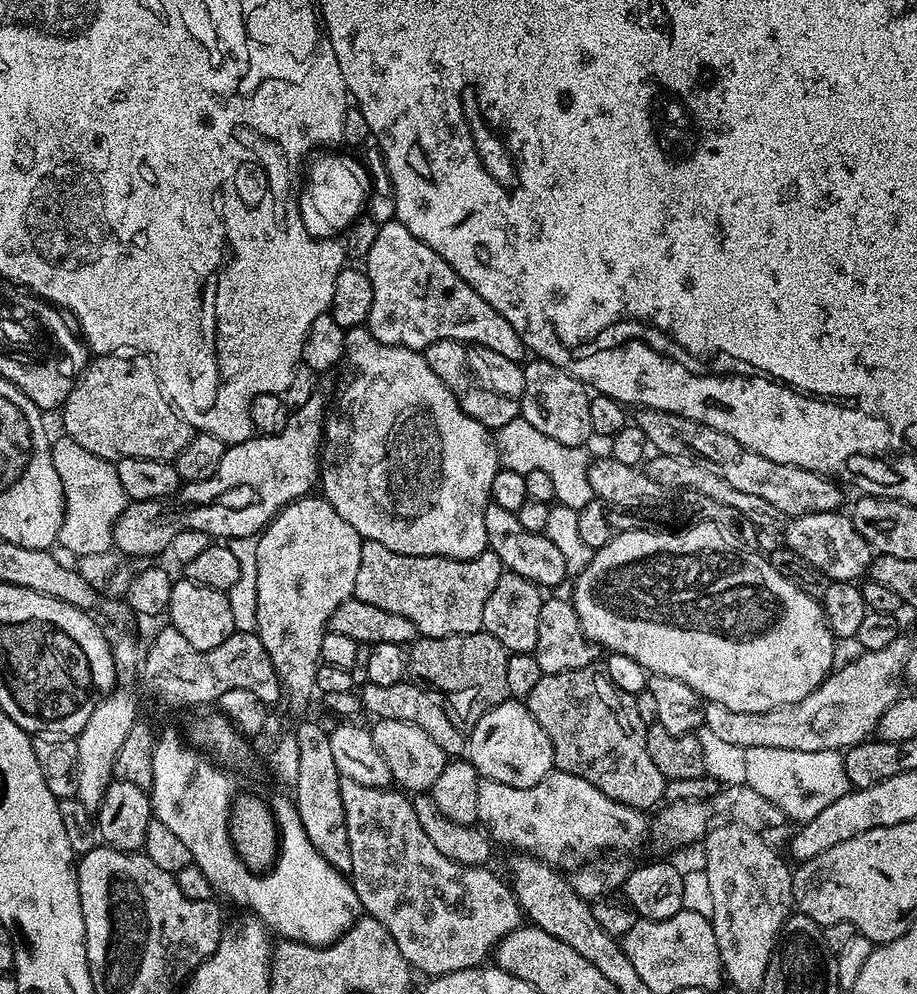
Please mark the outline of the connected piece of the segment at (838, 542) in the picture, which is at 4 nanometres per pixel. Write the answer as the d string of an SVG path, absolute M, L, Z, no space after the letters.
M837 510L822 514L793 516L782 533L782 539L787 548L794 550L794 554L806 558L810 566L818 566L818 570L822 570L822 574L826 574L829 581L856 582L871 569L874 553L872 547L866 542L866 538L862 538L862 534L854 530L851 515L844 513L843 516L842 513L843 511Z

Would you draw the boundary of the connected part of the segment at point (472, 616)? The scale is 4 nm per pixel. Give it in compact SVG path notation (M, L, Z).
M364 540L352 594L370 606L410 618L421 637L461 636L483 629L486 598L498 586L500 575L500 559L491 550L478 554L478 558L451 560L445 556L403 556L386 550L382 542Z

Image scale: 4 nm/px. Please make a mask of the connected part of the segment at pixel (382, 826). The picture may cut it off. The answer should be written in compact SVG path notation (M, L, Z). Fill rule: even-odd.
M341 779L340 788L342 807L345 811L346 827L347 833L349 835L351 861L353 863L352 871L350 873L350 879L352 881L352 885L354 886L354 890L358 894L358 898L360 899L360 907L365 913L367 913L367 915L373 916L373 918L376 920L380 920L382 922L382 926L386 926L386 930L390 930L390 938L394 938L394 942L398 942L398 950L402 950L402 958L406 958L406 962L409 964L409 966L415 969L417 973L425 972L425 977L435 978L438 976L445 976L447 972L457 972L458 970L466 970L467 968L479 968L485 963L485 961L487 961L484 960L487 958L487 956L489 959L489 957L493 955L495 946L498 941L500 941L502 938L506 938L506 936L510 934L514 929L521 927L522 913L520 911L520 903L516 901L516 895L512 893L511 887L509 887L509 885L505 883L503 879L501 879L502 881L500 881L499 878L491 872L491 867L481 866L479 868L475 868L474 866L466 866L465 864L459 864L458 862L454 862L450 858L446 858L446 854L441 854L441 852L439 852L438 849L434 847L434 842L430 842L430 838L426 838L426 830L422 830L422 825L418 823L418 818L414 814L414 806L412 805L412 801L407 795L405 795L403 791L395 790L396 792L392 792L393 789L391 787L371 788L370 786L362 786L362 782L354 782L353 780L345 779Z

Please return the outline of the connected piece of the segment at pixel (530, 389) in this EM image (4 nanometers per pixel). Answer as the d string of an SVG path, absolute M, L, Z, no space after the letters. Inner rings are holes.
M539 358L524 364L526 390L519 396L520 414L534 429L554 441L570 447L585 447L594 433L590 426L590 402L592 396L581 380L566 370Z

